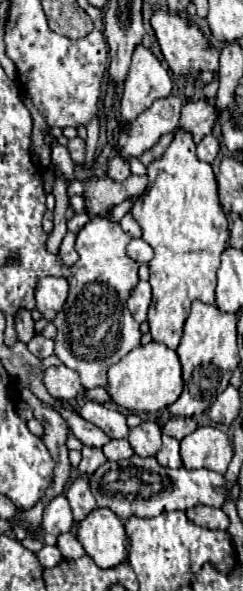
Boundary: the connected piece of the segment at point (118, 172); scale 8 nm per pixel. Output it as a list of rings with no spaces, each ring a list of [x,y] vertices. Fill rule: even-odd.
[[[122,156],[112,158],[106,174],[108,174],[108,178],[112,178],[112,180],[116,180],[116,182],[124,182],[124,180],[130,176],[128,160],[126,160],[126,158],[122,158]]]

